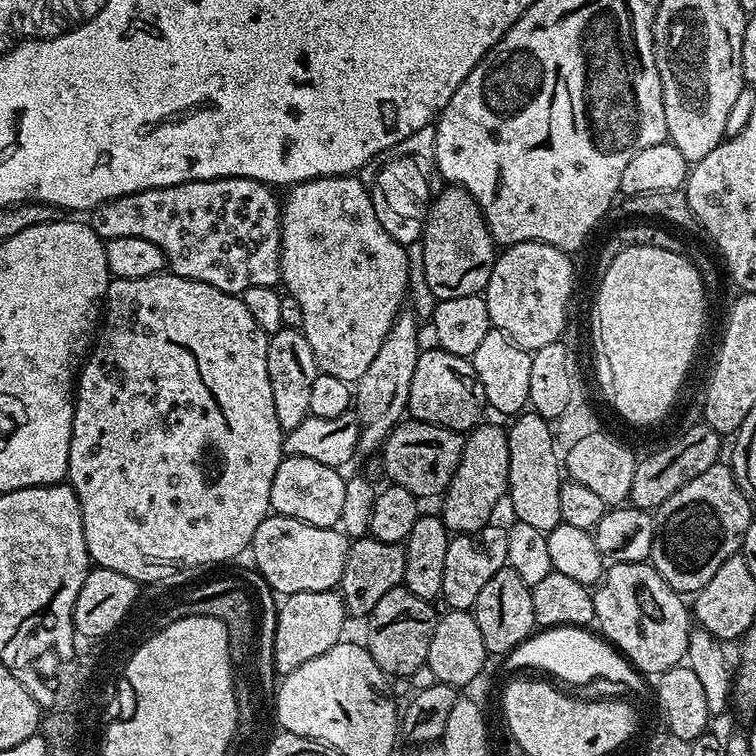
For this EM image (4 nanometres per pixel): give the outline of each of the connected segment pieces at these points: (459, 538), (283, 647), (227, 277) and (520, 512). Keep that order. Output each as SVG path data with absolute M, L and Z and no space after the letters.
M488 523L476 532L464 535L453 535L446 546L446 566L442 566L442 590L440 596L448 603L449 609L467 612L475 609L478 594L482 594L482 586L498 574L508 563L506 554L507 531Z
M306 590L302 594L283 597L279 602L276 629L272 632L272 664L280 671L281 677L286 677L298 670L298 666L310 662L310 658L318 658L318 654L326 654L326 650L341 643L344 620L349 619L349 614L336 590Z
M231 176L217 180L191 180L178 186L151 188L122 198L106 200L92 209L90 223L101 240L114 238L146 238L162 250L167 267L187 280L206 282L223 292L243 294L251 287L276 288L280 278L280 214L281 201L269 185Z
M525 410L515 417L511 421L511 426L507 429L508 440L509 440L509 484L506 497L513 503L514 514L516 515L517 520L528 523L530 526L534 526L537 530L542 530L545 534L553 532L560 523L562 523L562 510L558 506L558 501L562 498L560 493L560 485L562 483L562 477L560 477L560 472L562 476L562 456L561 453L556 453L556 440L552 437L552 428L553 425L547 420L543 420L540 415L531 410Z

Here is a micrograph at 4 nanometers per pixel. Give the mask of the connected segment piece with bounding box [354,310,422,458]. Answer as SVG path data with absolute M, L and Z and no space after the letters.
M401 311L390 326L390 334L386 334L386 342L378 350L374 362L370 362L366 374L354 384L354 411L360 422L360 437L356 443L356 451L364 458L371 457L372 452L381 447L388 439L393 428L405 419L410 398L410 381L414 378L414 370L418 366L418 358L422 347L418 342L421 323L415 311Z

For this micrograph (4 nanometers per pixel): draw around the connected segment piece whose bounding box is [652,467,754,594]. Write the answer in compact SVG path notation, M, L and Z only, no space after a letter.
M731 467L724 471L724 478L730 480L730 490L724 498L688 500L674 506L670 512L655 509L652 552L662 552L668 564L674 568L676 576L669 585L675 592L695 594L702 591L706 582L718 574L718 566L744 547L744 535L754 522L754 506L738 486Z

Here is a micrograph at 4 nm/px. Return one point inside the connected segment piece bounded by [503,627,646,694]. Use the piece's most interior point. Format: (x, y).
(576, 656)

